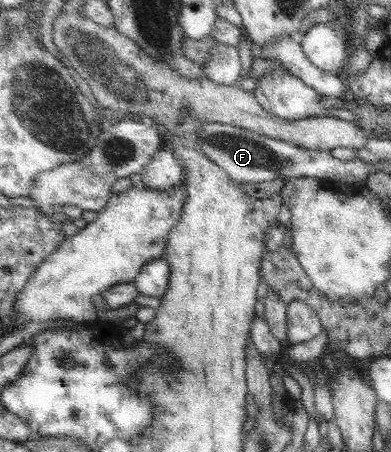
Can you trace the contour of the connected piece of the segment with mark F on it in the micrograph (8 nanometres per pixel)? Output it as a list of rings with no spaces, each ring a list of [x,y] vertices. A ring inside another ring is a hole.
[[[206,122],[199,128],[199,135],[202,140],[197,142],[197,147],[201,149],[201,154],[207,156],[209,160],[217,164],[219,168],[223,169],[229,179],[237,184],[251,184],[251,182],[269,182],[275,180],[279,176],[283,176],[286,180],[291,178],[307,178],[315,177],[320,179],[328,179],[330,182],[344,183],[344,184],[357,184],[362,186],[365,184],[369,174],[375,173],[373,164],[362,162],[361,160],[337,160],[335,156],[331,156],[329,151],[315,150],[309,152],[307,149],[288,144],[281,140],[275,140],[255,132],[249,132],[243,128],[236,128],[229,124]]]

